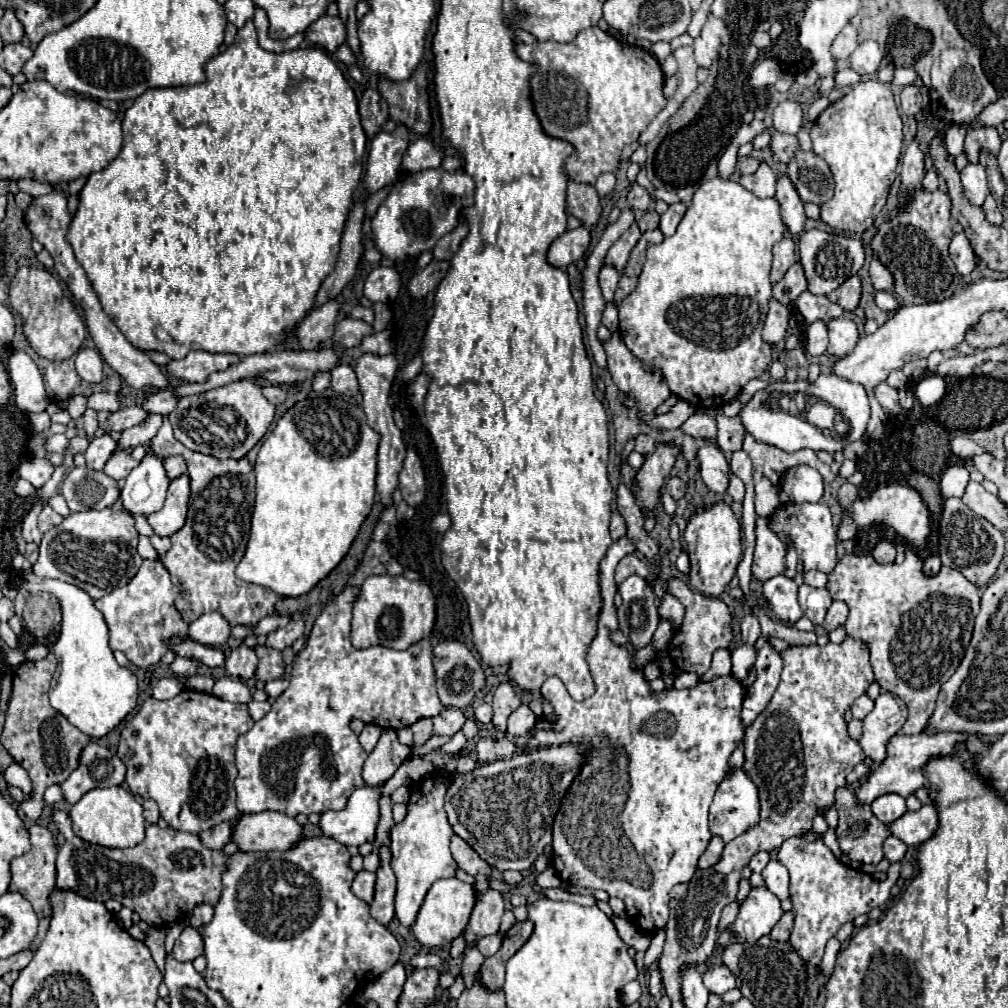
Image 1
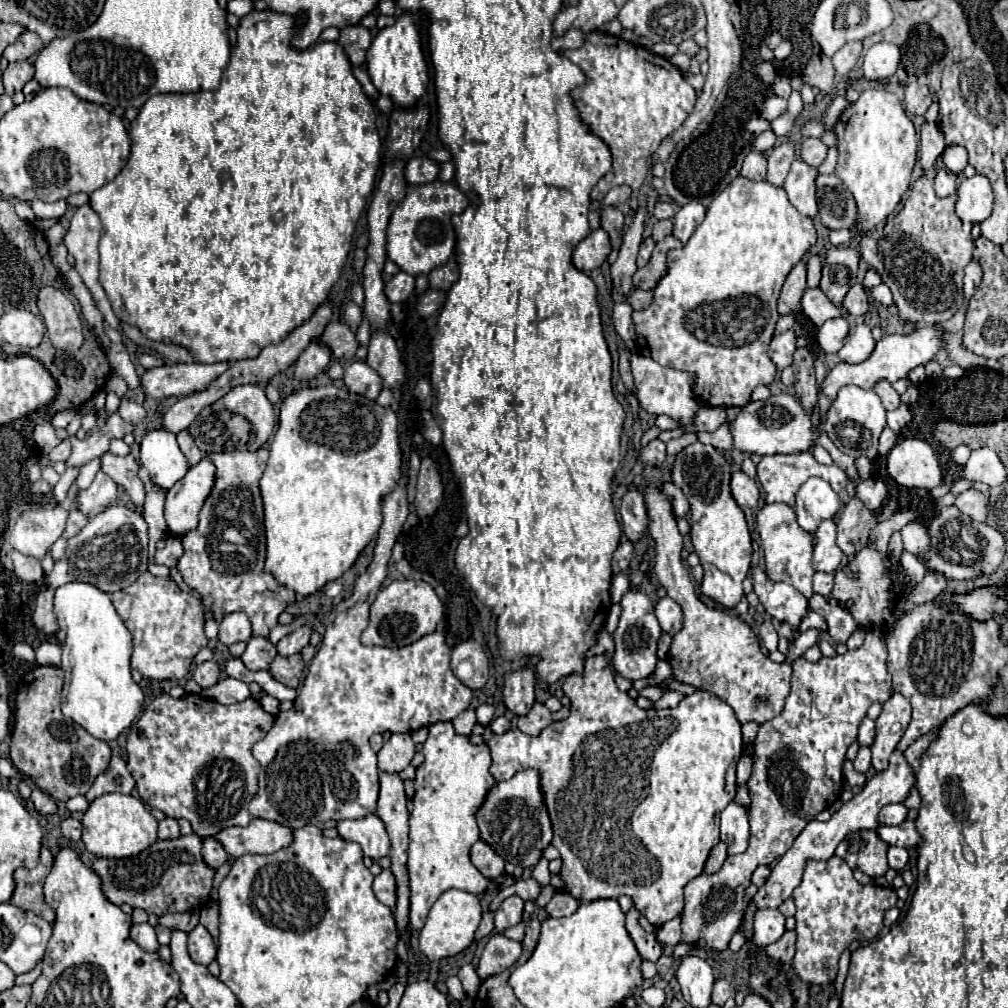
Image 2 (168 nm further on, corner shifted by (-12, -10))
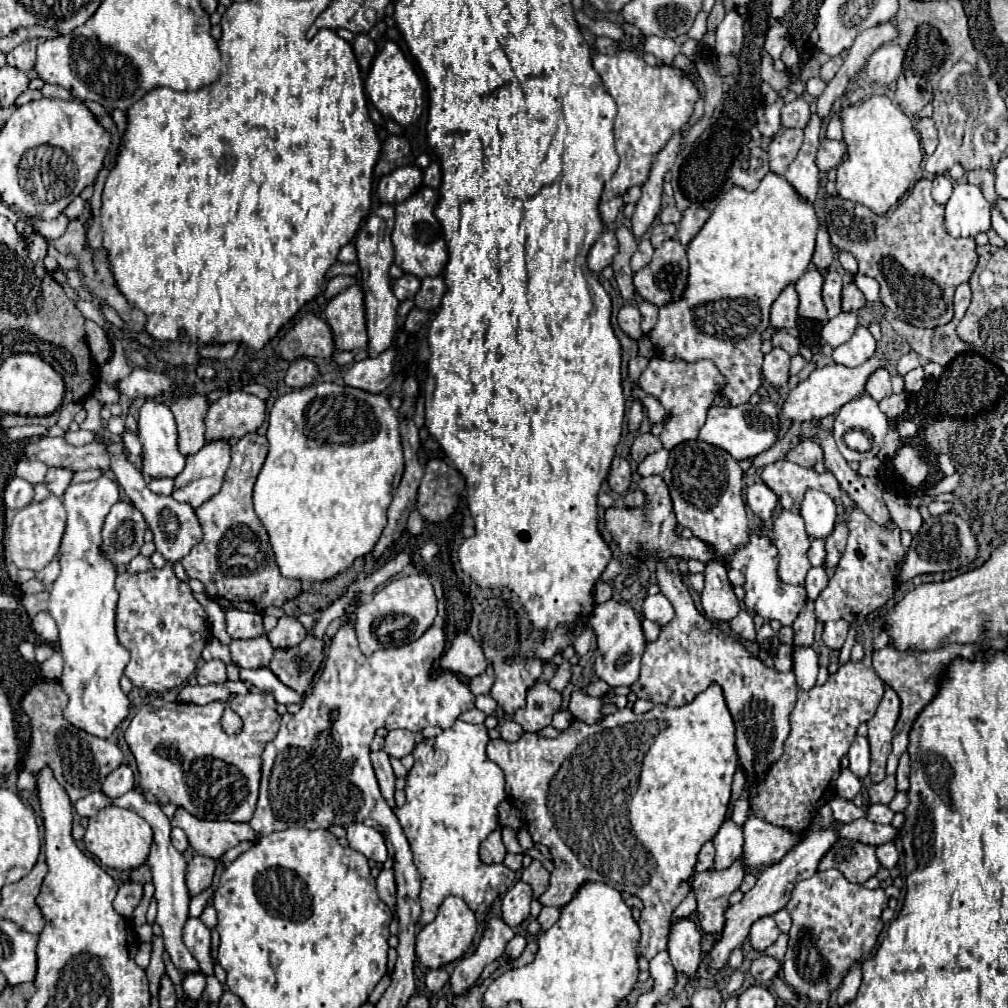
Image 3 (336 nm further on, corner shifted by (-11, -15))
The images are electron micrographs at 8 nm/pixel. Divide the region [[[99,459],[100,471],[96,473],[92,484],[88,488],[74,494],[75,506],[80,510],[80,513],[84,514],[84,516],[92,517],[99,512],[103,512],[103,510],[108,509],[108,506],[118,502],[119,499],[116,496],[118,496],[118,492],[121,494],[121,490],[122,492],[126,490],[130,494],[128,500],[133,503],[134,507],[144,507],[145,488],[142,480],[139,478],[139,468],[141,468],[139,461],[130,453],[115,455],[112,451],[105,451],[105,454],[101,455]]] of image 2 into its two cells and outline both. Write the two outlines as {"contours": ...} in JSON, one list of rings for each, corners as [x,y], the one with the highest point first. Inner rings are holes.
{"contours":[[[[105,451],[105,454],[99,457],[100,471],[107,474],[124,492],[130,494],[128,499],[134,507],[144,507],[144,484],[139,478],[139,461],[128,453],[125,455],[115,455],[112,451]]],[[[99,471],[88,488],[74,494],[75,506],[84,516],[92,517],[118,502],[119,499],[116,498],[118,492],[121,494],[116,482],[104,472]]]]}

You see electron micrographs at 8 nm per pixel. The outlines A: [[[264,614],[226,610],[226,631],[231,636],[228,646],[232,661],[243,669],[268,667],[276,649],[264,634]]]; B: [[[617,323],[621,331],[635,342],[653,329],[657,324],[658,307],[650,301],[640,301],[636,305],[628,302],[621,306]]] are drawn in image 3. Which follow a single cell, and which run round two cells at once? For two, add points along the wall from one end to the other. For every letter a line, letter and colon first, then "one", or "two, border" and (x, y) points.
A: two, border (263, 634), (252, 638), (231, 640)
B: two, border (636, 305), (641, 317), (639, 323), (640, 330), (644, 334)

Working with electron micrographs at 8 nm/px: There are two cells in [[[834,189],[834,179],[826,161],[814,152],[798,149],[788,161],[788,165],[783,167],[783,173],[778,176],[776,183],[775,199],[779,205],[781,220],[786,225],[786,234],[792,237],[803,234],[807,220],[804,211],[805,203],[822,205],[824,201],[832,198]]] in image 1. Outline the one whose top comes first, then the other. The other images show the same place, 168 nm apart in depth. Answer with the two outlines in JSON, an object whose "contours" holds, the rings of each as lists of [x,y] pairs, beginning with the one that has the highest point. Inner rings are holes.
{"contours":[[[[798,149],[783,167],[803,203],[822,205],[830,200],[835,189],[830,166],[811,151]]],[[[784,173],[778,176],[775,199],[779,205],[781,220],[786,225],[786,234],[792,237],[803,234],[807,220],[804,211],[805,203],[802,202],[796,188]]]]}

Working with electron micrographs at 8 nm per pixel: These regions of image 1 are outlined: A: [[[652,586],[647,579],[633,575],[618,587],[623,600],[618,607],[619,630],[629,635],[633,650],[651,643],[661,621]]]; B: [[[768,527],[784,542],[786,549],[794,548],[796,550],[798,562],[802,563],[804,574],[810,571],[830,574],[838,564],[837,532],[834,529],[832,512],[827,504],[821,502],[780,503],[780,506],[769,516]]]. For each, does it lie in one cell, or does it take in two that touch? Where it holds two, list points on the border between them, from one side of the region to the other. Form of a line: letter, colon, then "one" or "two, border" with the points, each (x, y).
A: one
B: one

